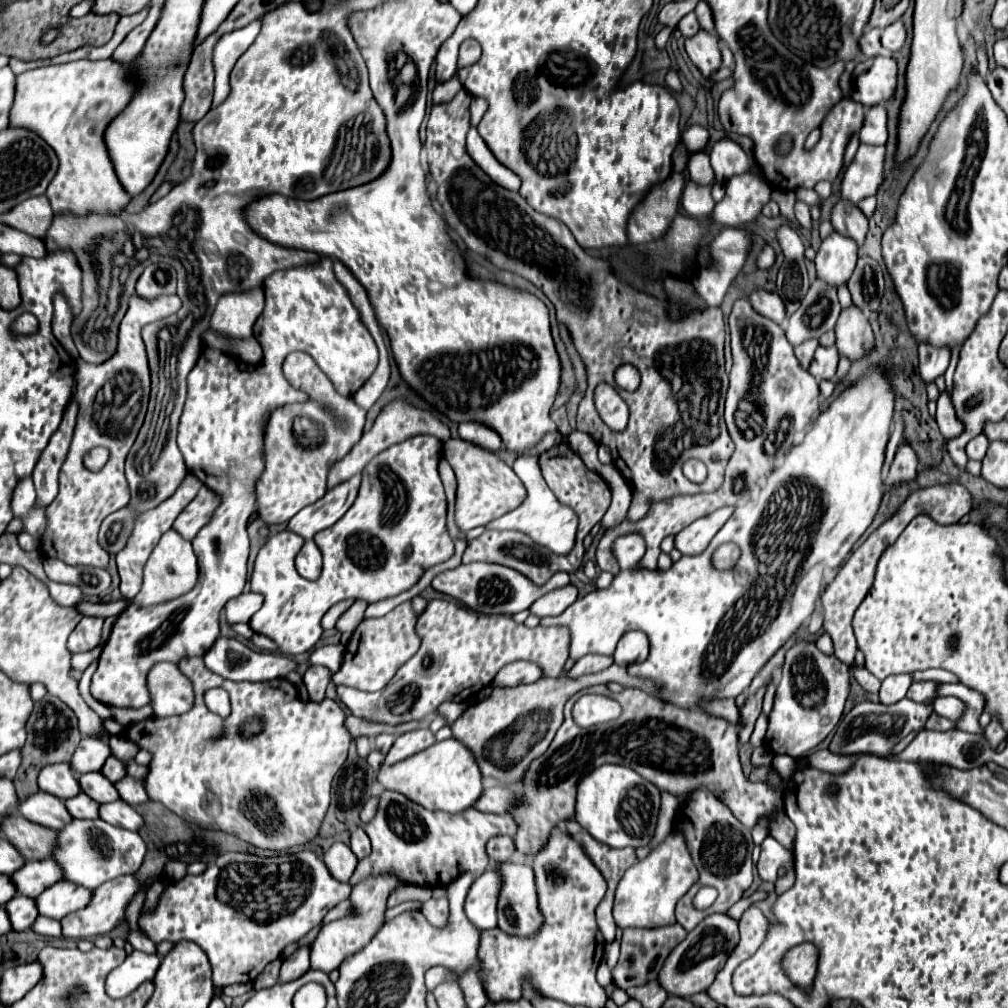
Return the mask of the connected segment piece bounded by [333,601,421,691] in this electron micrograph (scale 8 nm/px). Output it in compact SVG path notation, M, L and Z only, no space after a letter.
M409 601L401 603L399 607L395 607L391 613L387 613L383 617L363 619L359 623L357 631L353 633L353 639L345 647L343 663L341 663L341 669L333 675L333 683L357 687L361 691L383 689L391 681L395 671L405 661L409 661L421 645L421 639L417 637L417 631L415 631L415 621L417 621L417 613L413 611Z

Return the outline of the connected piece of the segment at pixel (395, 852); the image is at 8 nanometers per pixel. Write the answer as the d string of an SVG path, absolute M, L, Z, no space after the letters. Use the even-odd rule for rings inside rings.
M383 791L383 795L379 797L375 817L363 829L371 839L373 851L369 857L359 861L353 877L349 879L351 885L369 875L393 869L399 875L399 879L411 885L441 887L455 881L459 875L467 871L481 875L489 865L489 857L485 853L487 841L497 835L515 837L517 819L507 813L505 815L483 813L475 807L455 815L443 811L427 811L415 801L409 801L403 793Z

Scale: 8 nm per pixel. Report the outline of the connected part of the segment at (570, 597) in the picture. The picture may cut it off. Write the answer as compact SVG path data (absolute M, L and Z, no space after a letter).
M567 585L561 589L555 589L543 597L539 597L529 611L537 617L549 617L549 615L561 615L575 599L577 599L577 587L575 585Z

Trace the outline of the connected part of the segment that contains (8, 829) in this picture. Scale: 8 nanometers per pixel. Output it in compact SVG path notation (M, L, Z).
M21 815L5 817L1 821L1 829L27 861L53 857L53 841L57 841L55 829L31 823Z

